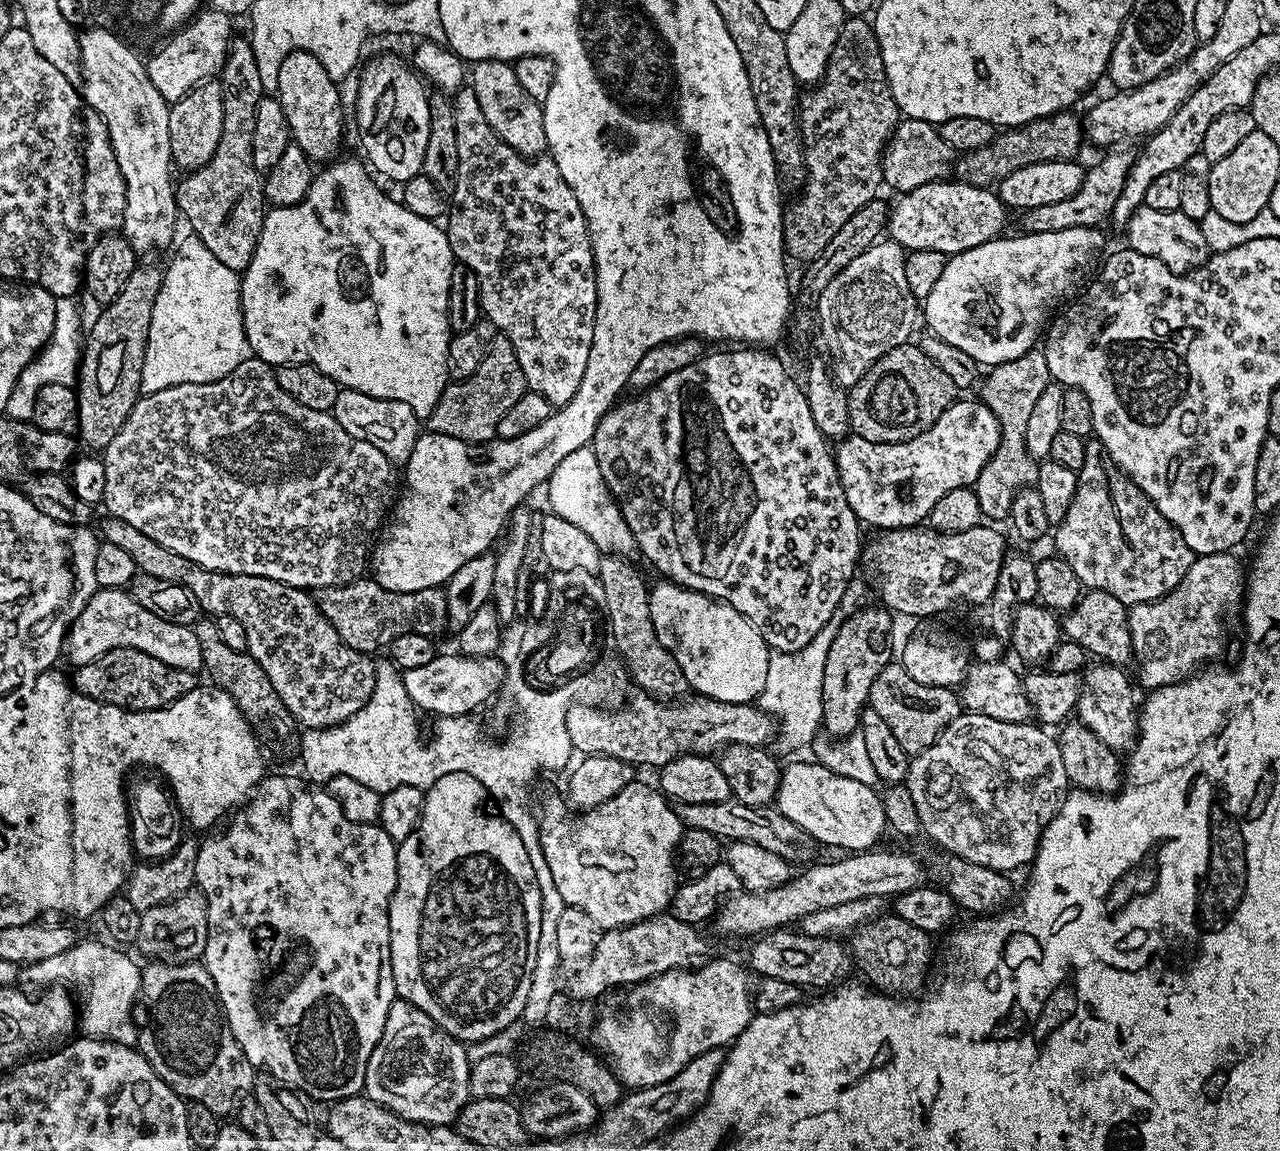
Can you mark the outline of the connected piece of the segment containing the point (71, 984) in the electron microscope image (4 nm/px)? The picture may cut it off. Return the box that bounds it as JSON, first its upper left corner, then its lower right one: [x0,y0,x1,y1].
[22,939,142,1045]

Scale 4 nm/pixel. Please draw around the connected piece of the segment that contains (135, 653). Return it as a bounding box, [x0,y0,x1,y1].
[70,648,198,712]

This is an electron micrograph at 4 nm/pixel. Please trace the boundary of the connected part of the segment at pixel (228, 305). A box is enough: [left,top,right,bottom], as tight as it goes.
[144,234,252,385]

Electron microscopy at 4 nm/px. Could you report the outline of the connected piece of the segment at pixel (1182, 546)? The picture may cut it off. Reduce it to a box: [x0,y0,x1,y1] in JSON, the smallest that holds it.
[1054,438,1194,606]

